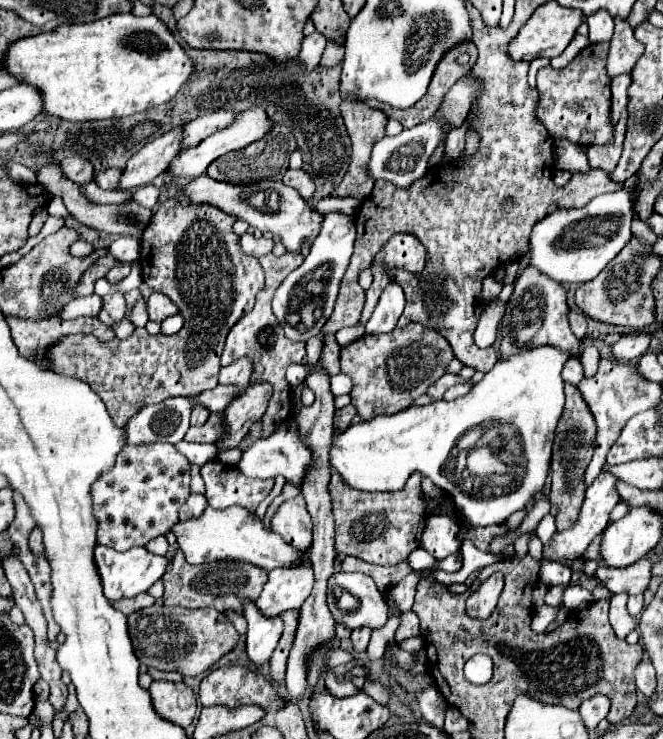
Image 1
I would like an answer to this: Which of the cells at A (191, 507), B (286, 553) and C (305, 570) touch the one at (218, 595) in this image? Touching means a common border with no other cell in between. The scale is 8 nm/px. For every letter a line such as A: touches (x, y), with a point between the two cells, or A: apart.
A: apart
B: touches (220, 561)
C: touches (263, 586)

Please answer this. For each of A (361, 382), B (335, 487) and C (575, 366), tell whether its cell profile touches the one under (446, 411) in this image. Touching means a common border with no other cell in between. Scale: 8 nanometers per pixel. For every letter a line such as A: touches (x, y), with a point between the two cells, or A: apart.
A: touches (388, 414)
B: touches (375, 490)
C: touches (562, 369)

